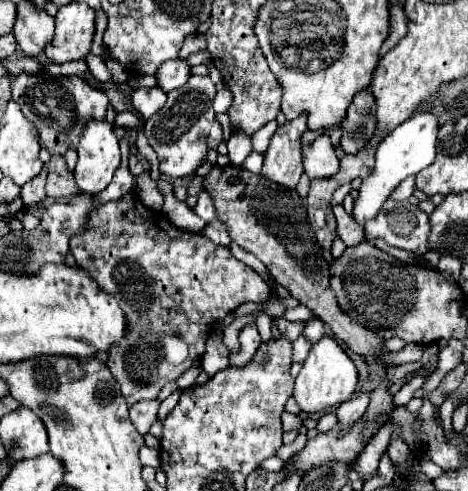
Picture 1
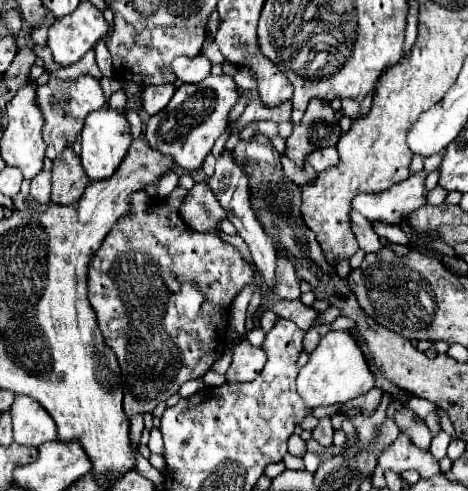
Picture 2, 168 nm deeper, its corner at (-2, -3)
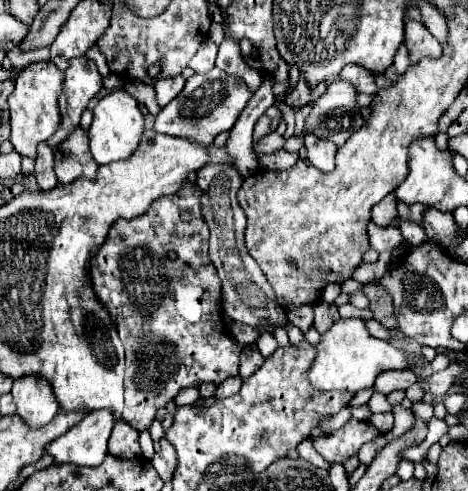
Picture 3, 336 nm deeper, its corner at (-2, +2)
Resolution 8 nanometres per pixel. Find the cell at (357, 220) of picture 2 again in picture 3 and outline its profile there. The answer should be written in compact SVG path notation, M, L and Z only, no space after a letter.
M374 222L368 224L368 238L370 238L370 246L376 250L376 252L388 252L388 250L394 250L400 242L402 242L402 234L398 228L392 228L392 226L378 226Z

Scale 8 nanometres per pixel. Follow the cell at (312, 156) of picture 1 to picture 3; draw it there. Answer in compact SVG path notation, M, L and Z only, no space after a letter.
M306 134L304 138L306 146L306 158L312 166L316 166L322 172L332 172L334 170L334 154L336 154L336 144L330 140L318 140L312 134Z

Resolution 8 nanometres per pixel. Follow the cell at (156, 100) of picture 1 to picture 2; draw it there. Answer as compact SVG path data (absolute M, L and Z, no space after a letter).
M164 83L164 85L156 85L156 87L144 87L142 89L142 107L150 115L156 115L158 111L162 111L168 105L174 91L176 91L174 83Z

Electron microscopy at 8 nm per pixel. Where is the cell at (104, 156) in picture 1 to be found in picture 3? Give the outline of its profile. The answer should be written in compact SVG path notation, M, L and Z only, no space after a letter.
M114 90L110 96L102 98L96 104L92 114L94 114L94 120L88 130L88 146L90 146L90 154L96 160L96 164L102 166L114 160L128 158L136 150L142 130L144 130L144 116L138 110L138 102L124 90Z

